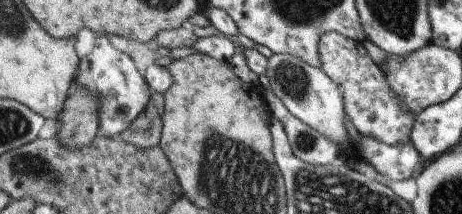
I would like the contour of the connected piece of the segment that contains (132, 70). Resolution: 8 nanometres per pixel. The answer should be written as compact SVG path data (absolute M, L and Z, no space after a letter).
M104 35L96 38L93 48L83 58L79 58L71 89L74 89L74 84L78 88L83 87L92 96L96 95L101 123L99 134L104 137L118 136L124 132L136 116L144 111L151 94L138 66L126 53L116 50L113 42Z

